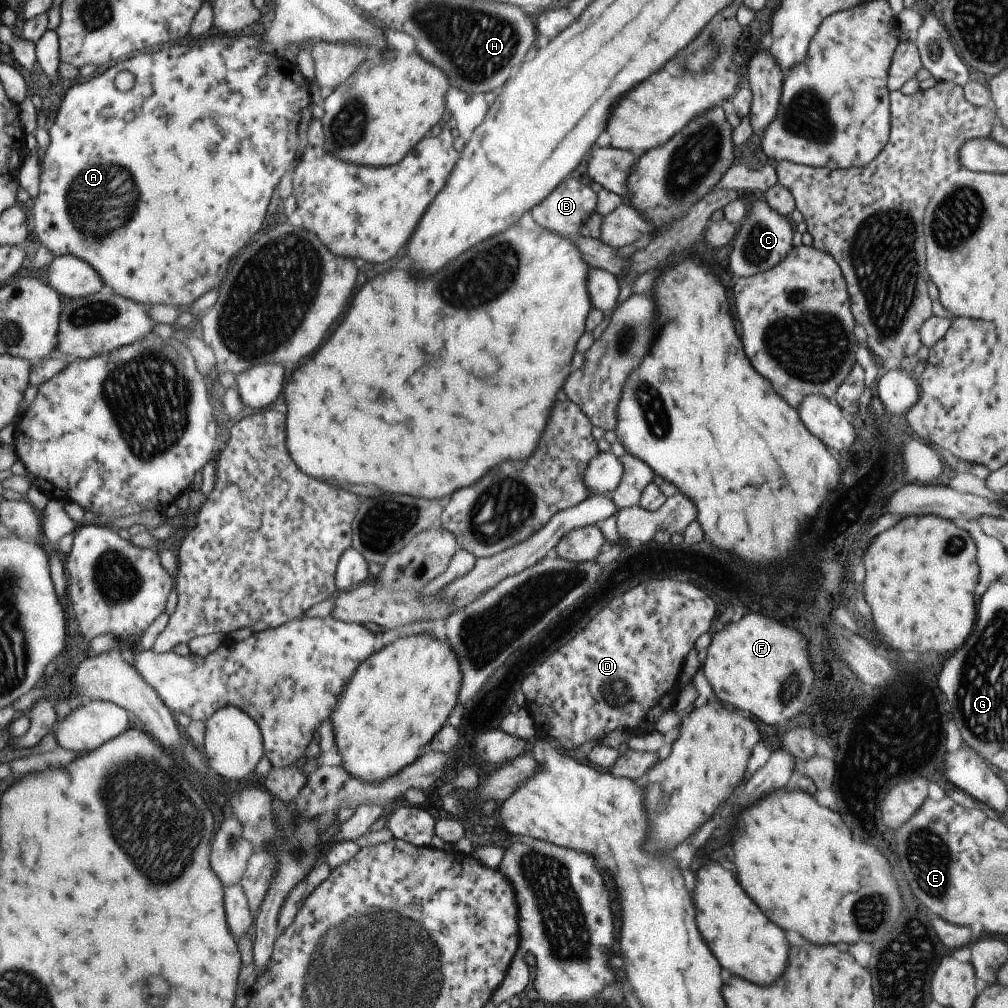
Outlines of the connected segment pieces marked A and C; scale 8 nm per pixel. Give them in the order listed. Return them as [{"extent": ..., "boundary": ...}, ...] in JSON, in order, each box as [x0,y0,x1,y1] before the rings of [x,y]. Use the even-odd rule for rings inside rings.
[{"extent":[31,26,316,306],"boundary":[[[253,26],[239,34],[210,31],[194,39],[186,37],[151,52],[125,58],[90,80],[75,83],[66,90],[53,123],[46,130],[49,144],[40,161],[38,196],[33,200],[31,210],[35,236],[47,246],[54,258],[73,255],[83,259],[115,294],[144,306],[187,306],[204,292],[219,286],[229,260],[261,228],[263,214],[275,186],[278,186],[283,175],[293,172],[306,149],[309,125],[316,122],[311,114],[312,103],[307,90],[309,82],[306,82],[295,64],[273,53],[260,51],[264,36],[262,32],[261,27]],[[118,72],[129,72],[133,76],[133,86],[129,90],[119,91],[113,85],[113,78]]]},{"extent":[729,200,793,278],"boundary":[[[752,200],[744,219],[737,225],[736,231],[731,236],[733,238],[733,246],[729,254],[731,272],[741,278],[741,276],[748,277],[769,270],[791,250],[792,234],[793,230],[788,218],[773,210],[764,200]]]}]

